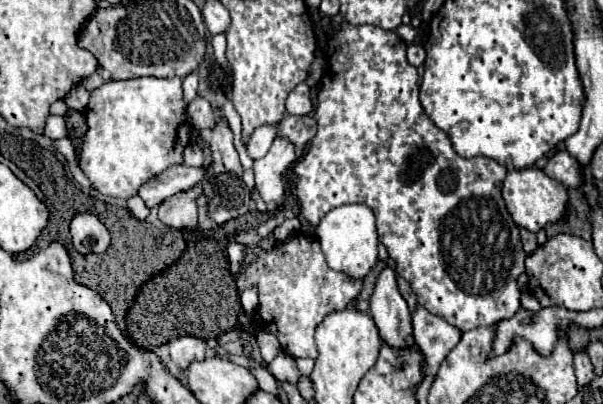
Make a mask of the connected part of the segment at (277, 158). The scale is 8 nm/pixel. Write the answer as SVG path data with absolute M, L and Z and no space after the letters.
M276 136L272 148L264 158L254 160L254 180L256 188L266 204L278 204L284 196L284 178L290 170L292 162L296 162L294 144L286 138Z

